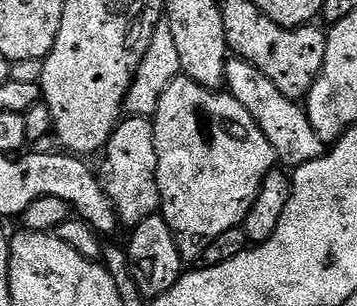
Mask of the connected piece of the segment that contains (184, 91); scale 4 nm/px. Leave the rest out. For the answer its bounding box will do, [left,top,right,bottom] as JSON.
[153,78,277,263]

